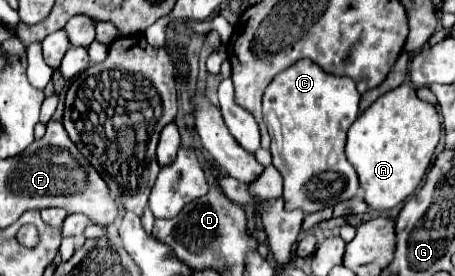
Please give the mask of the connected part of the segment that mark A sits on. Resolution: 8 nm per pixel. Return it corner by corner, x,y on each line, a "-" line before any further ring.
411,83
381,95
349,127
345,155
355,167
365,203
375,211
387,211
403,203
425,177
439,143
439,117
433,105
415,95

